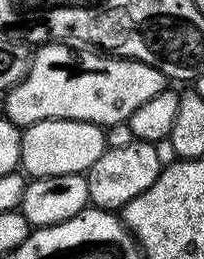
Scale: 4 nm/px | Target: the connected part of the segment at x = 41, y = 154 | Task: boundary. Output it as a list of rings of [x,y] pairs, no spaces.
[[[44,120],[28,125],[21,134],[20,167],[26,177],[62,176],[63,174],[85,174],[105,153],[106,129],[86,120]]]

